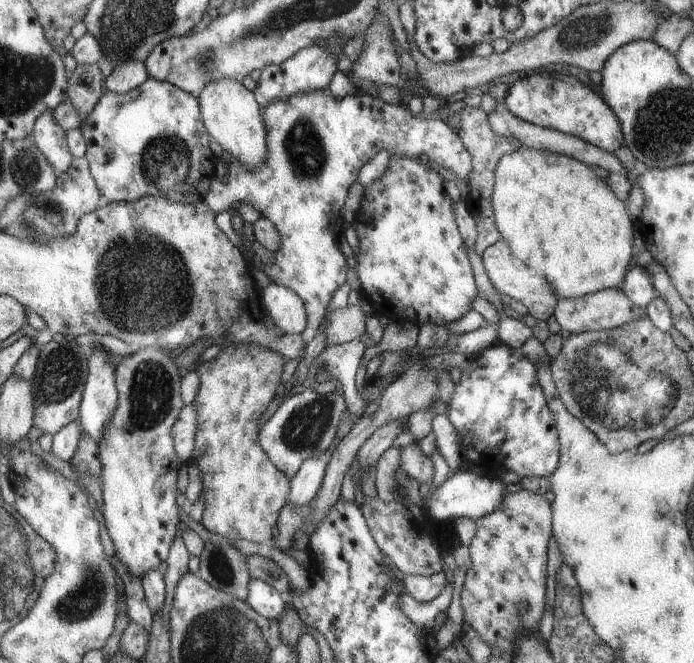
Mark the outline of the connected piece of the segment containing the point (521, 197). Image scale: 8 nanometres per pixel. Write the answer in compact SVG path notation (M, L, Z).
M521 145L517 150L503 154L497 161L494 168L494 183L492 186L492 216L494 219L494 226L499 231L500 238L503 239L510 248L512 254L521 259L528 267L539 271L552 286L555 297L559 300L566 298L579 298L580 296L597 292L601 289L608 289L616 287L624 274L628 271L629 256L631 256L631 220L625 214L625 206L614 191L610 189L607 182L603 182L601 178L597 178L589 166L585 163L581 164L577 159L568 157L567 155L560 155L553 151L545 149L532 149Z

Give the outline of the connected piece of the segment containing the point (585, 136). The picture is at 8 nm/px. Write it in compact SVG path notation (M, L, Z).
M544 72L519 76L510 84L503 101L507 110L522 121L561 131L601 150L615 153L623 145L622 129L614 111L571 75Z

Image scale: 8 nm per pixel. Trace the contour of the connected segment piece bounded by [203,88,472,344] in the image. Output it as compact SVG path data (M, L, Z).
M327 88L298 92L279 99L261 108L262 121L266 125L266 159L255 169L240 165L234 159L226 168L224 181L217 177L203 198L207 206L215 213L229 211L233 202L247 203L267 217L277 229L280 247L274 252L273 265L264 266L263 272L271 283L281 285L298 294L307 314L306 328L300 332L303 343L313 338L325 314L325 306L331 300L331 294L337 286L345 282L345 258L339 252L338 238L341 236L341 218L339 210L345 206L345 194L357 180L357 172L363 164L371 160L382 148L389 155L405 155L418 158L425 154L434 167L453 172L465 184L471 170L471 159L463 146L459 135L440 119L418 118L399 104L387 104L377 97L365 93L346 94L336 99Z

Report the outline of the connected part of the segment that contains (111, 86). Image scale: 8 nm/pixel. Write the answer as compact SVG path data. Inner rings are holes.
M127 59L114 66L110 74L104 78L104 88L115 94L123 94L139 86L147 77L143 61Z

